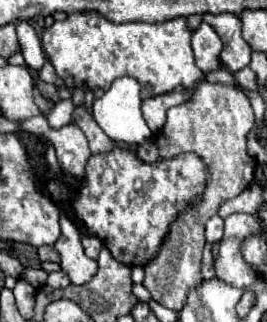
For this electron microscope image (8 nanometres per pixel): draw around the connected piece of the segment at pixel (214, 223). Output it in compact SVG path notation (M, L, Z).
M213 216L205 226L205 240L209 244L217 244L223 236L223 220L219 216Z

